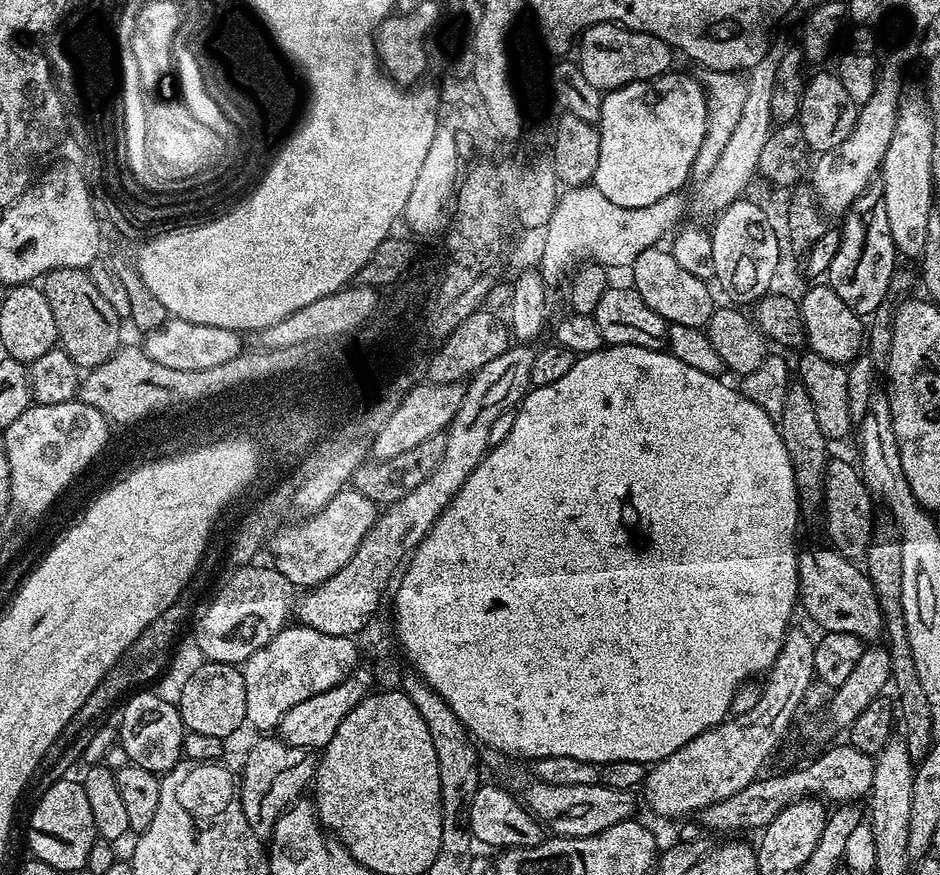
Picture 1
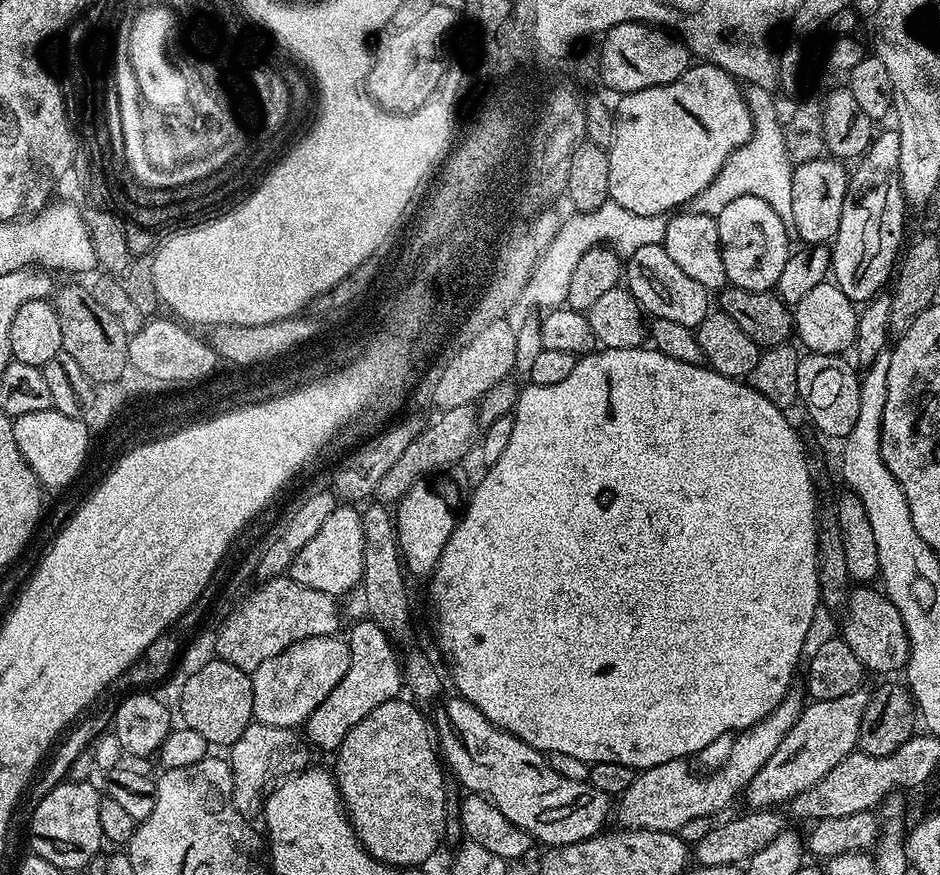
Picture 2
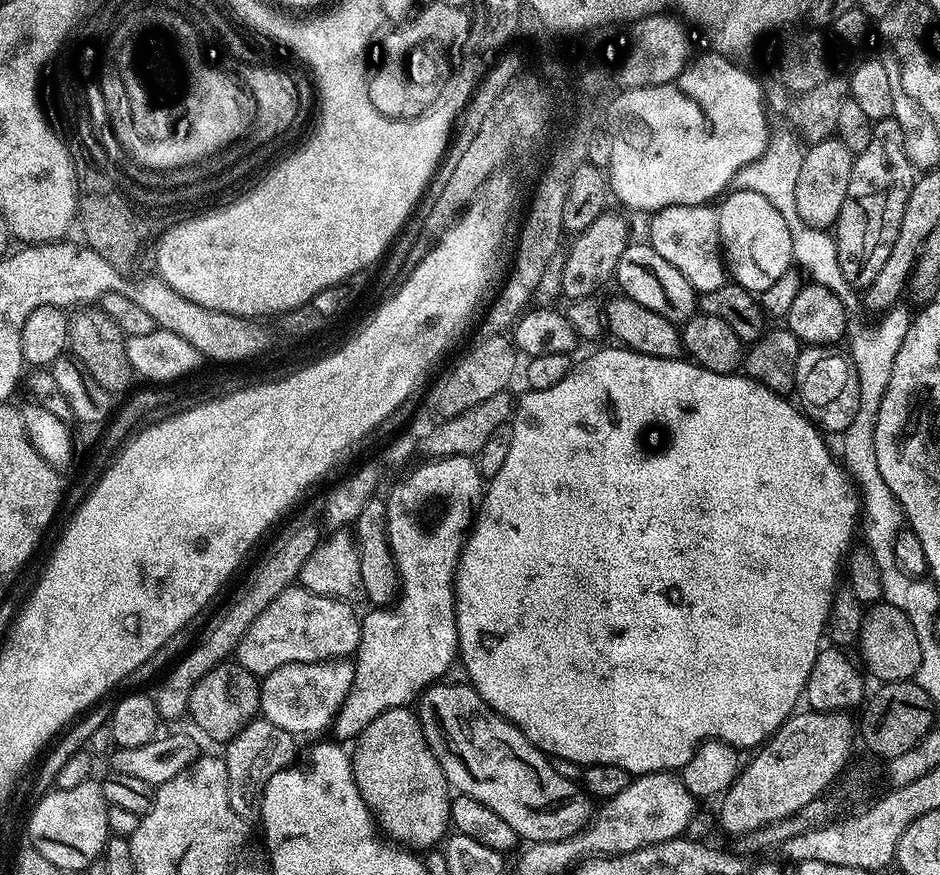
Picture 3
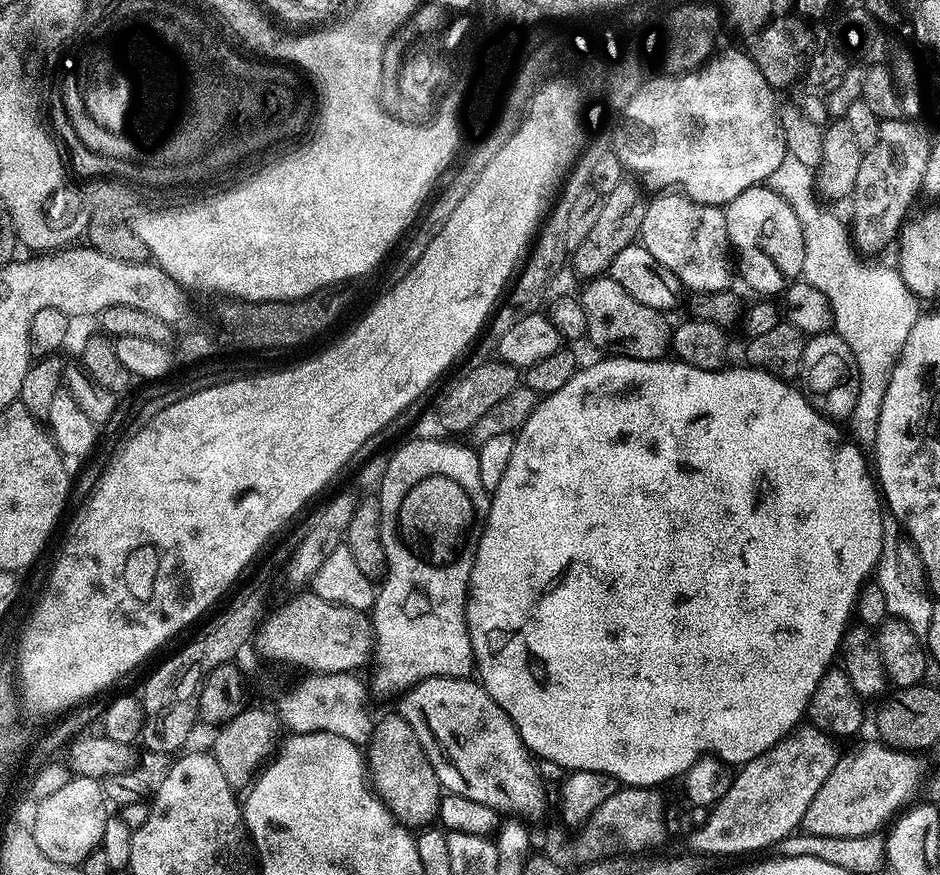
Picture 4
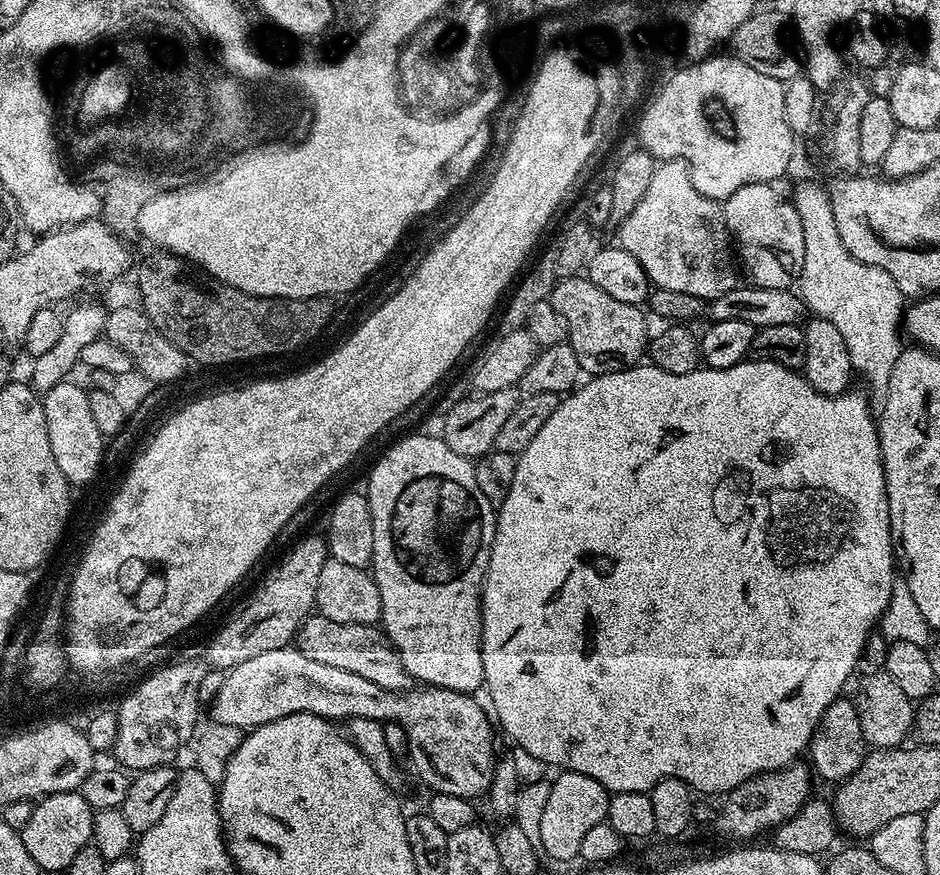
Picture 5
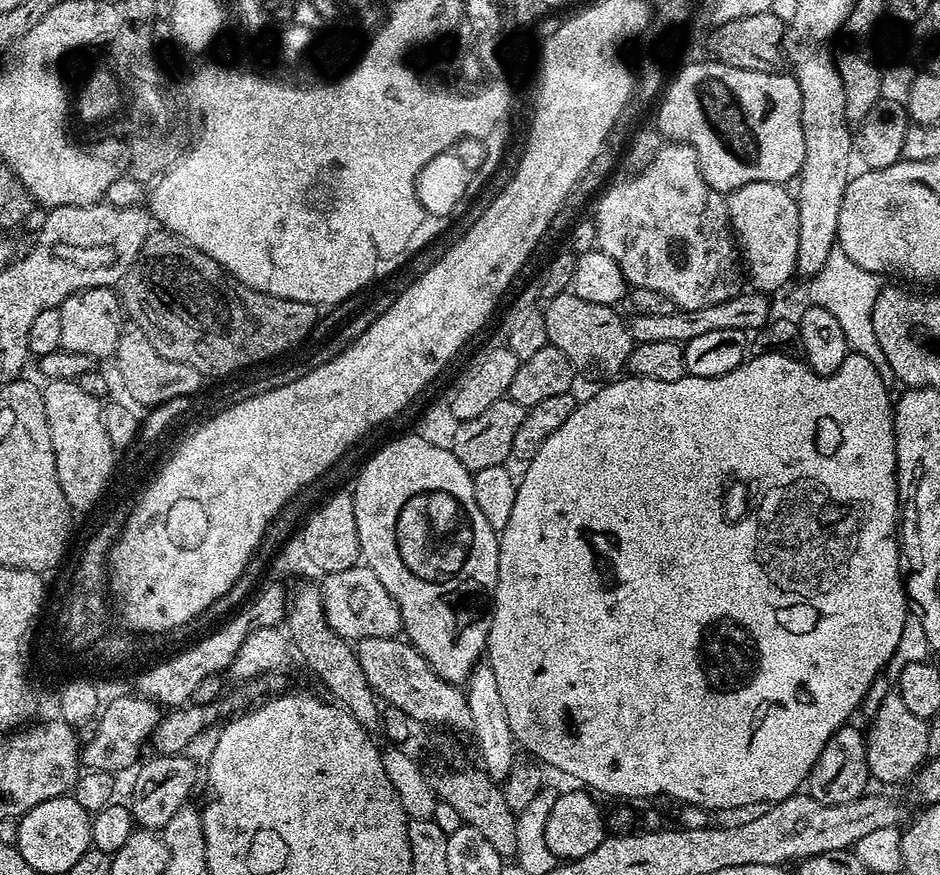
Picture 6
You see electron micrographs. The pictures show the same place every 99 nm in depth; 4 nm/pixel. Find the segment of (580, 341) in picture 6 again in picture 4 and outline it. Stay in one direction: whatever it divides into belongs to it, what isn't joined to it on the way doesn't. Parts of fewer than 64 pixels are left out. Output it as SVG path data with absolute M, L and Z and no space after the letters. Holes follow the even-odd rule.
M607 274L589 279L585 284L588 285L578 294L578 301L586 320L587 343L601 348L604 351L601 353L609 357L625 356L631 360L658 360L669 351L670 324L661 313L630 298Z

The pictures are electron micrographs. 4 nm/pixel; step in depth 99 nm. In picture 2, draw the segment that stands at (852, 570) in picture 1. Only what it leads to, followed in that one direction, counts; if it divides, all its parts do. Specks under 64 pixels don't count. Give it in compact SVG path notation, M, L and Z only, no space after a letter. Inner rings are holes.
M856 586L847 593L846 609L849 616L844 620L842 638L858 654L869 673L896 672L908 663L910 645L908 631L902 622L898 606L883 591L875 592L872 586Z

